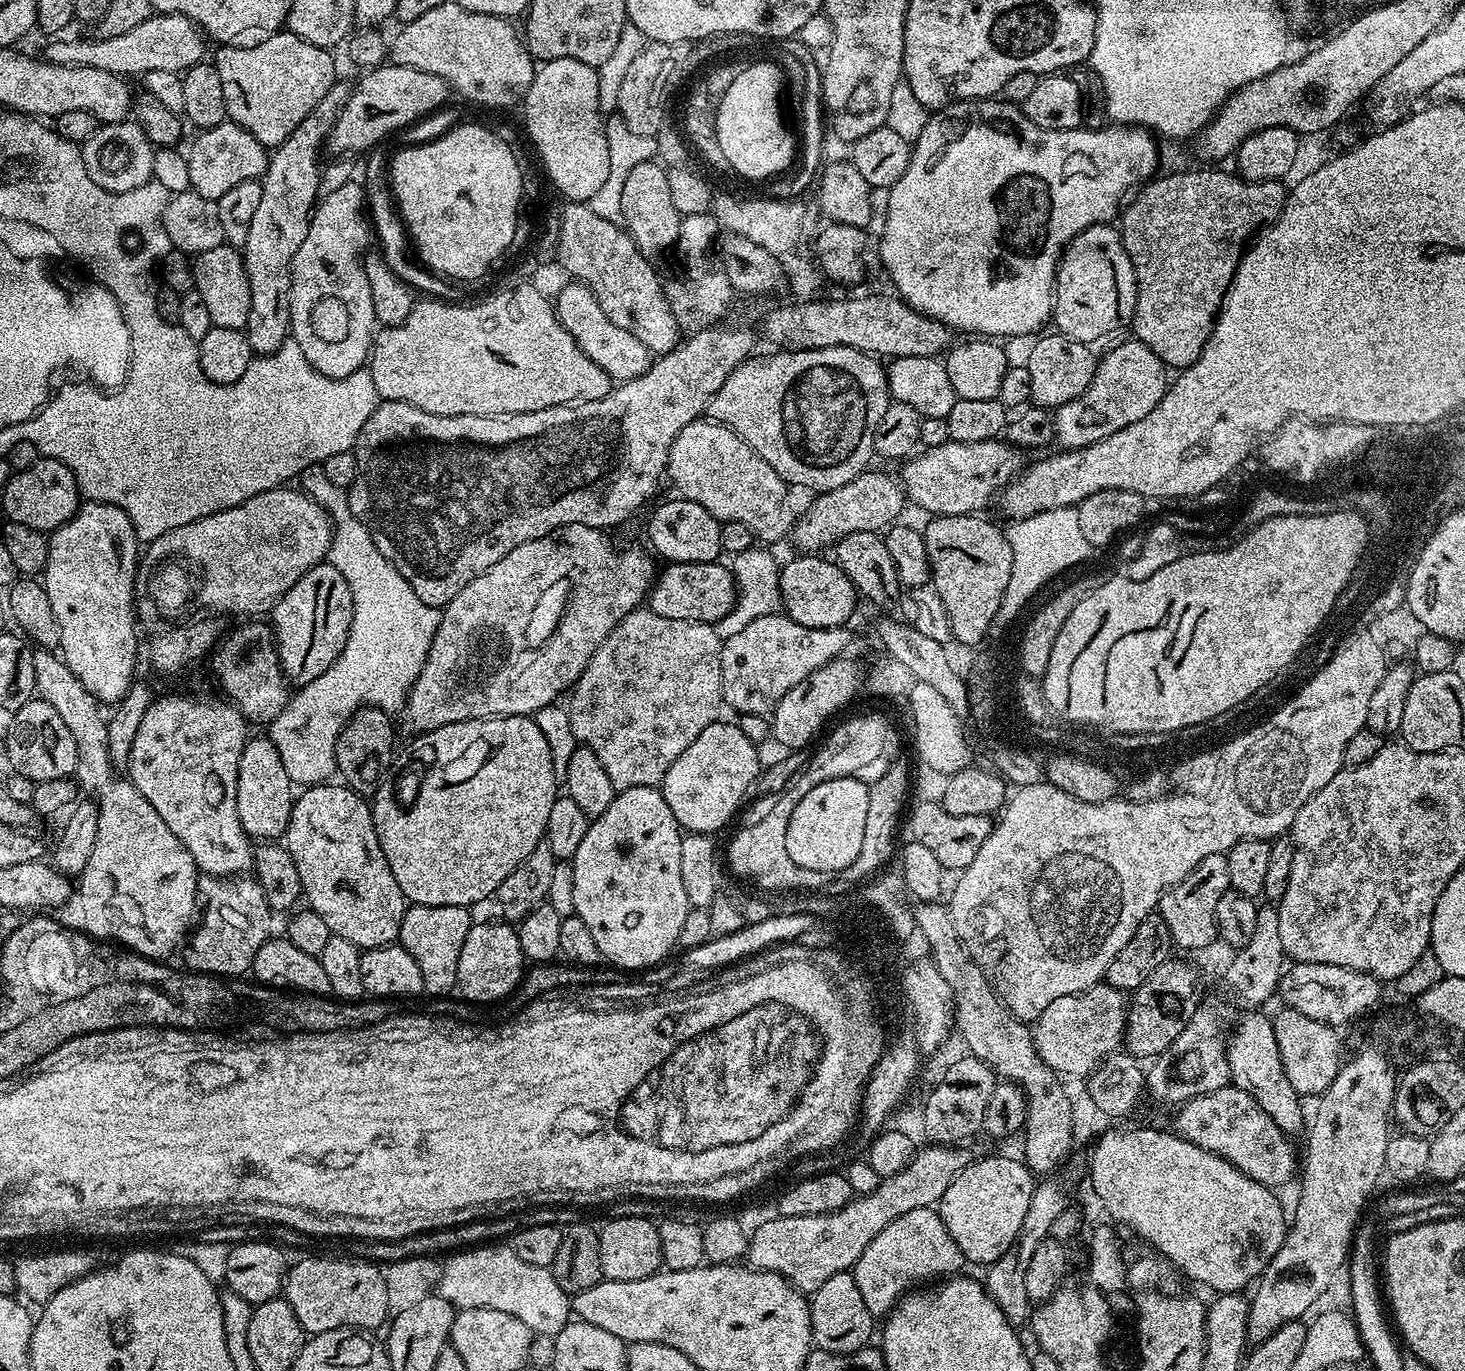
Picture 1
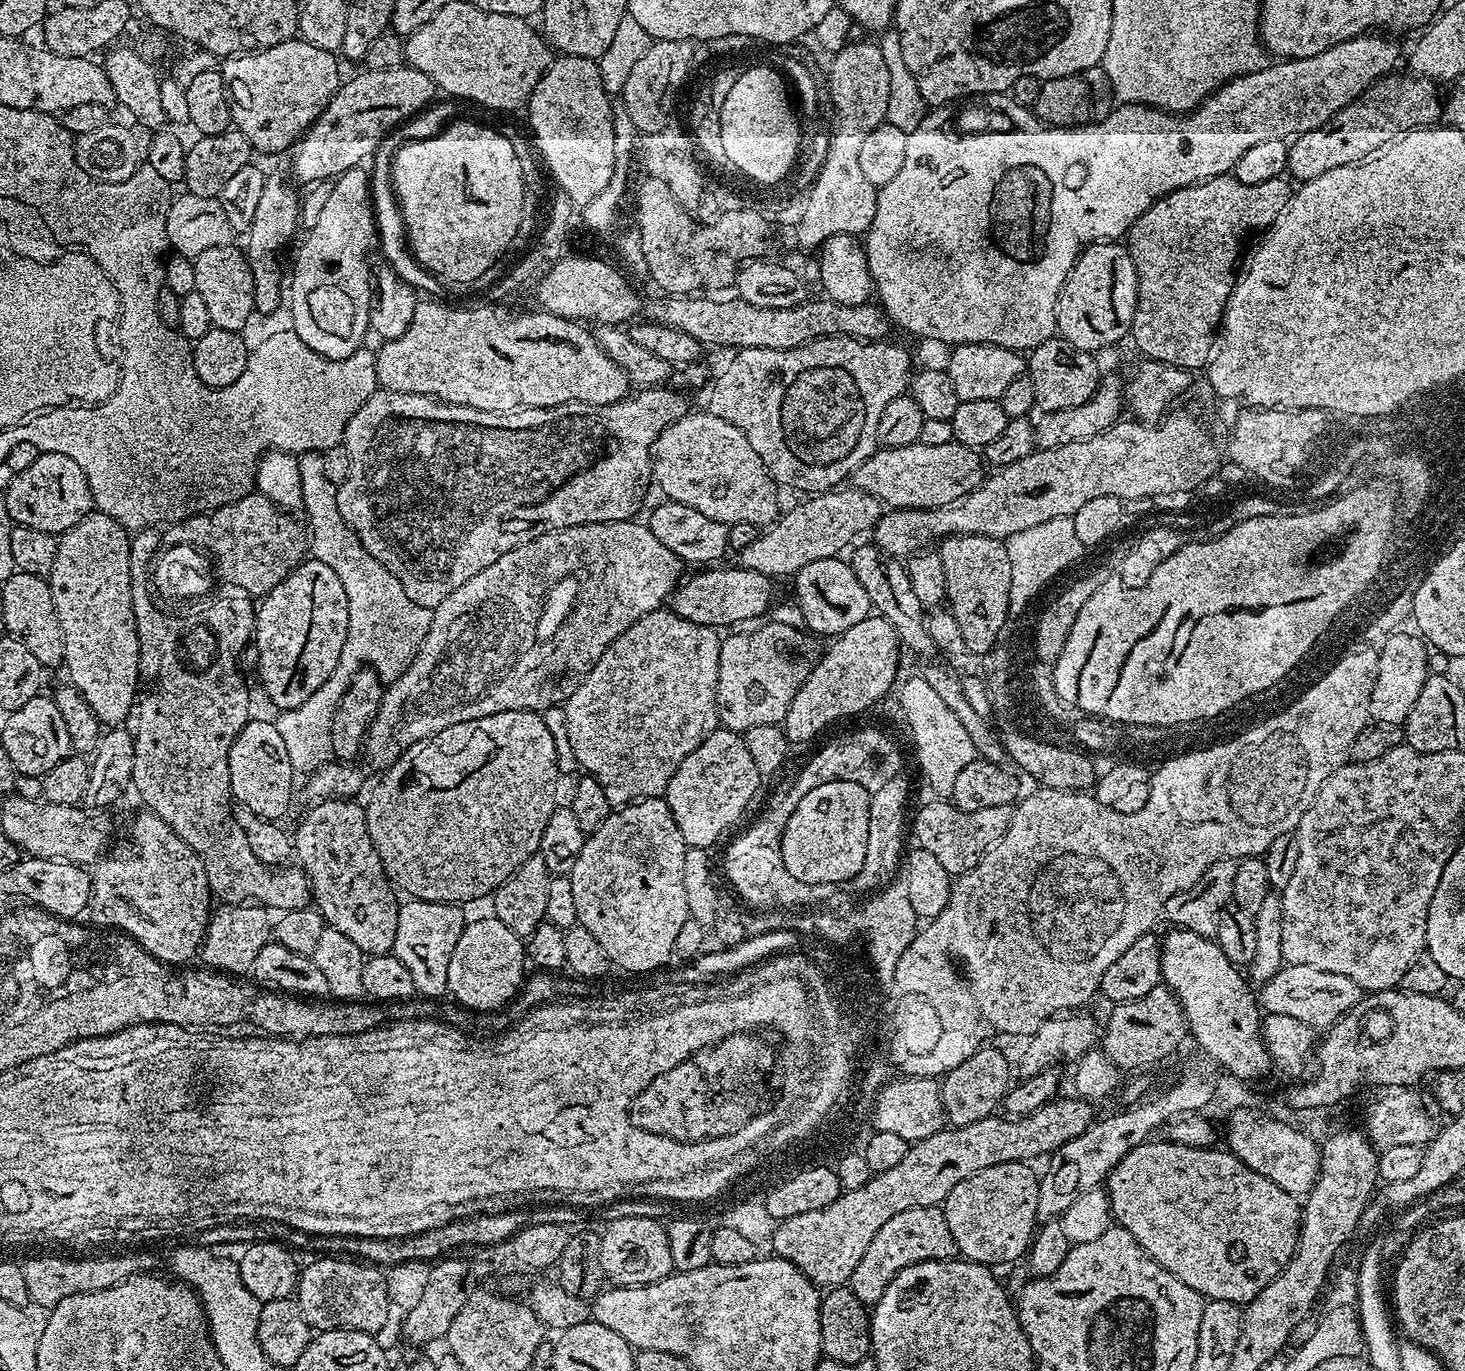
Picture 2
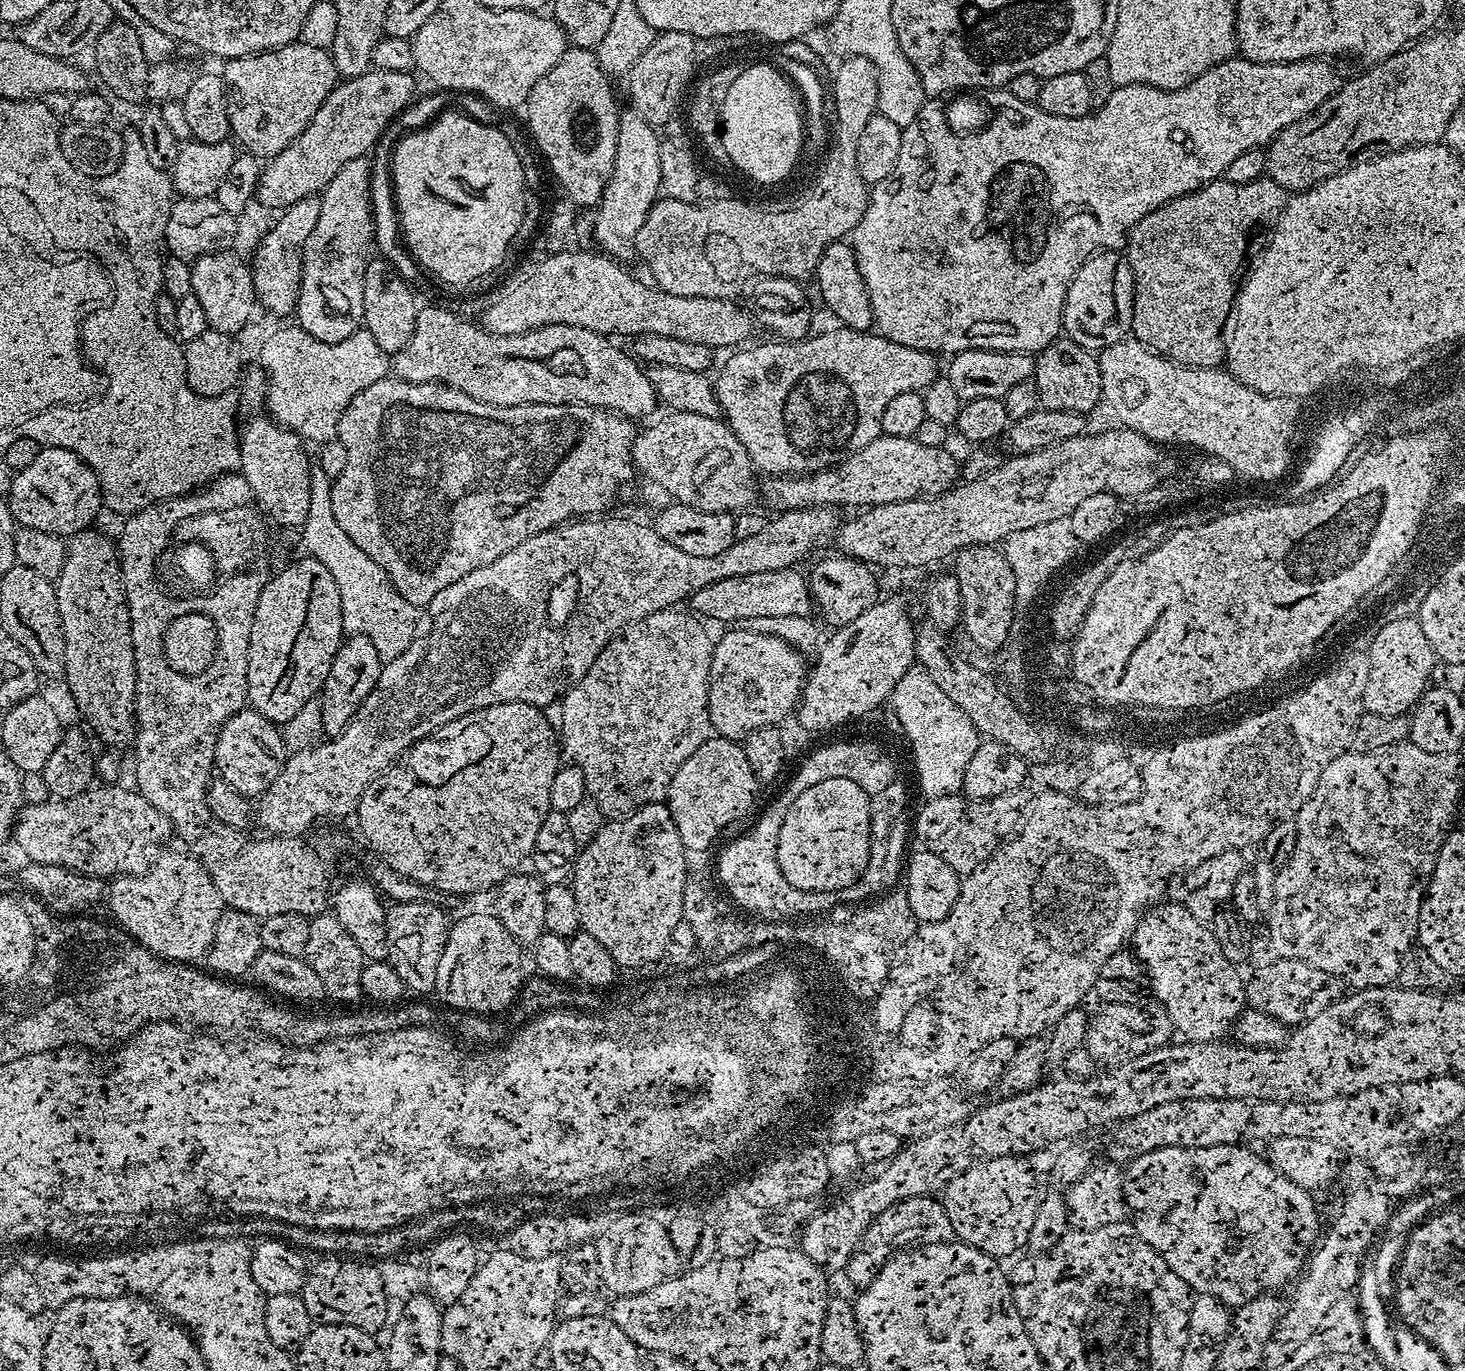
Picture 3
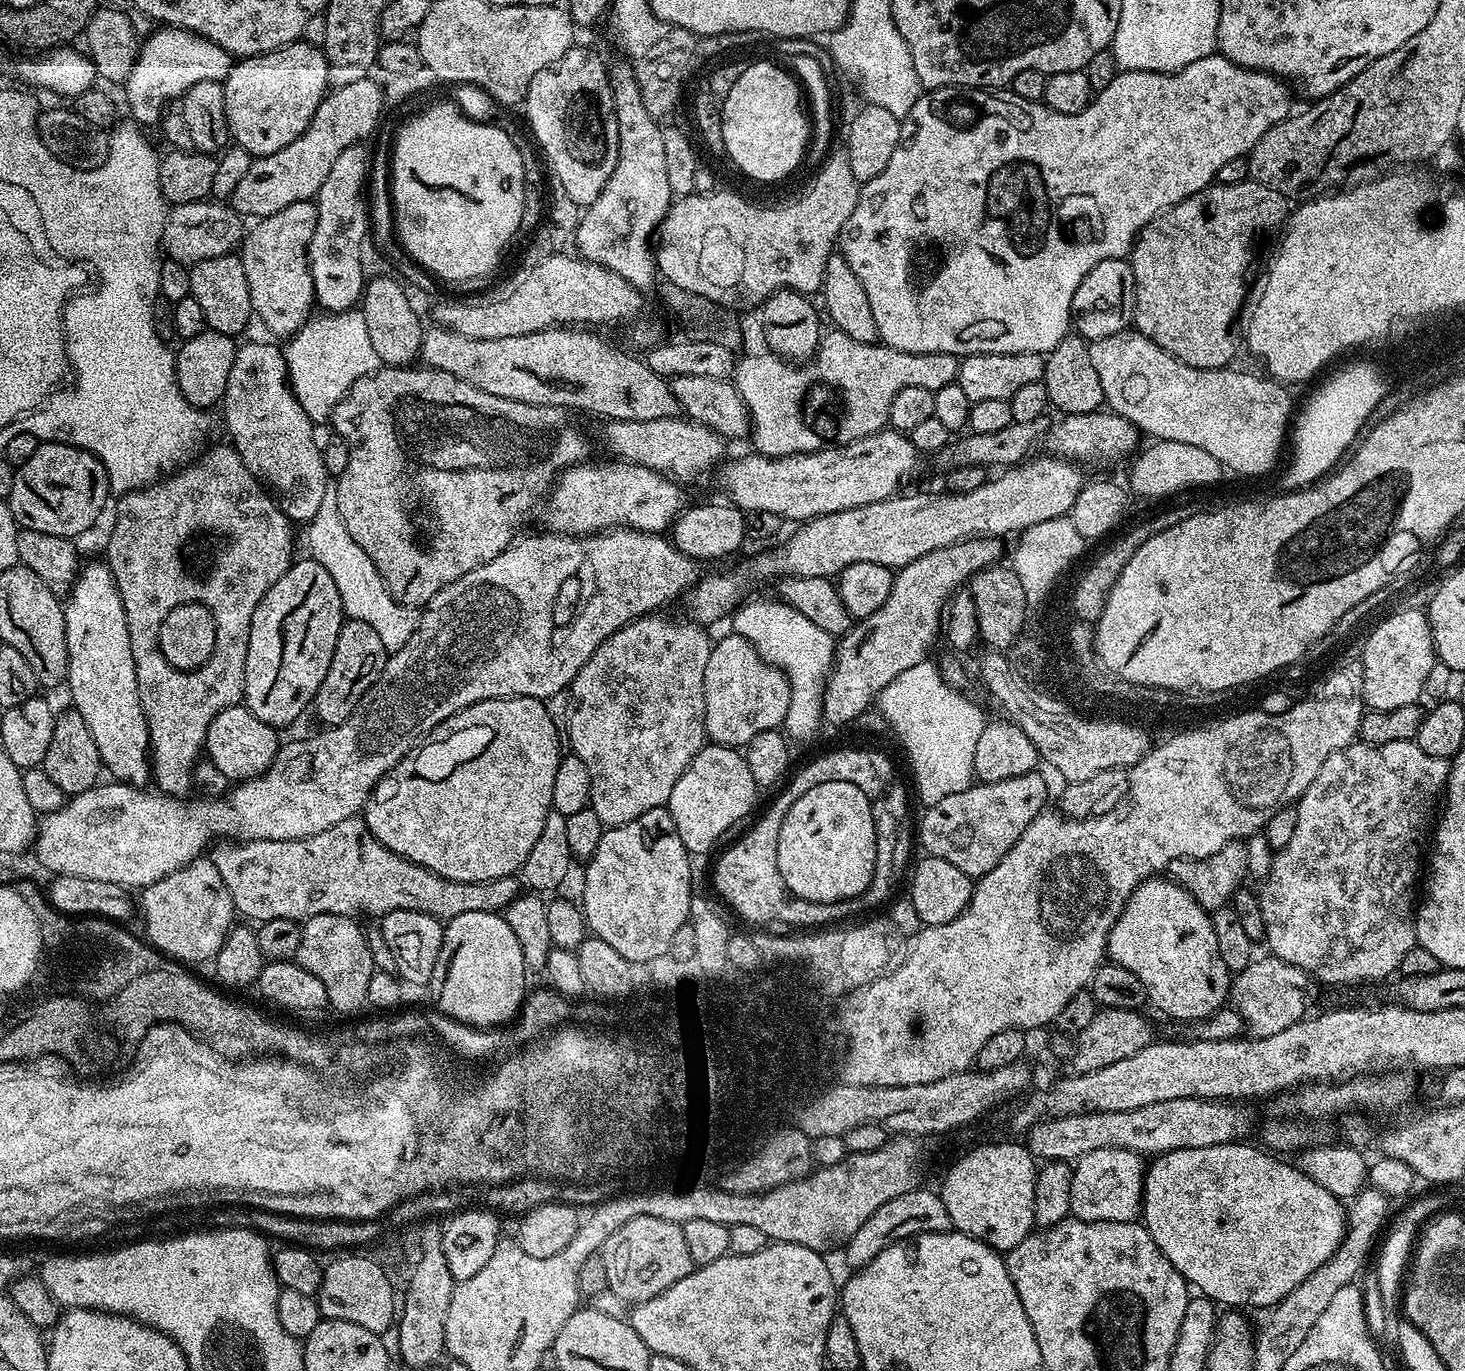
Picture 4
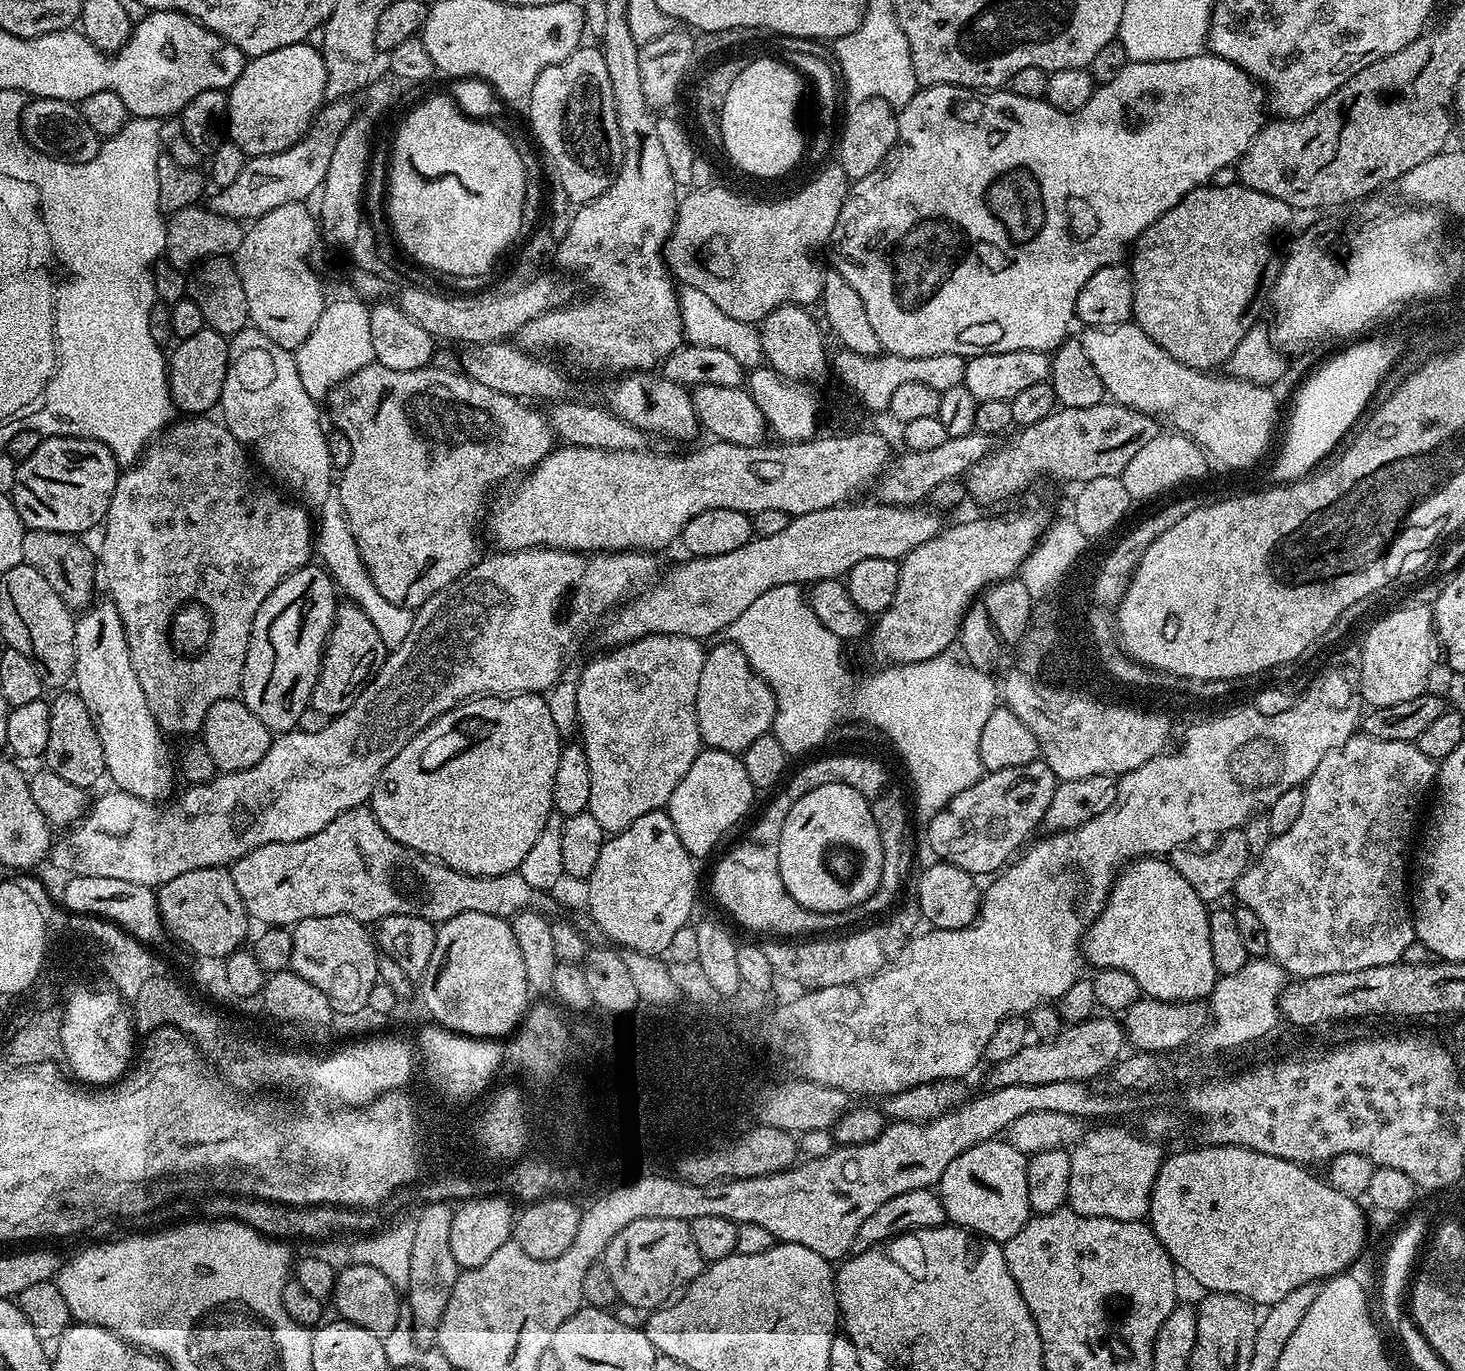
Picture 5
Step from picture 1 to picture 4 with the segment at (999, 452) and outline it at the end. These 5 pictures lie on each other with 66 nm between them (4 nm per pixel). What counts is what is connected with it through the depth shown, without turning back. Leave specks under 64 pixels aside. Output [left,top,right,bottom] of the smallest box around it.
[722,430,922,522]

